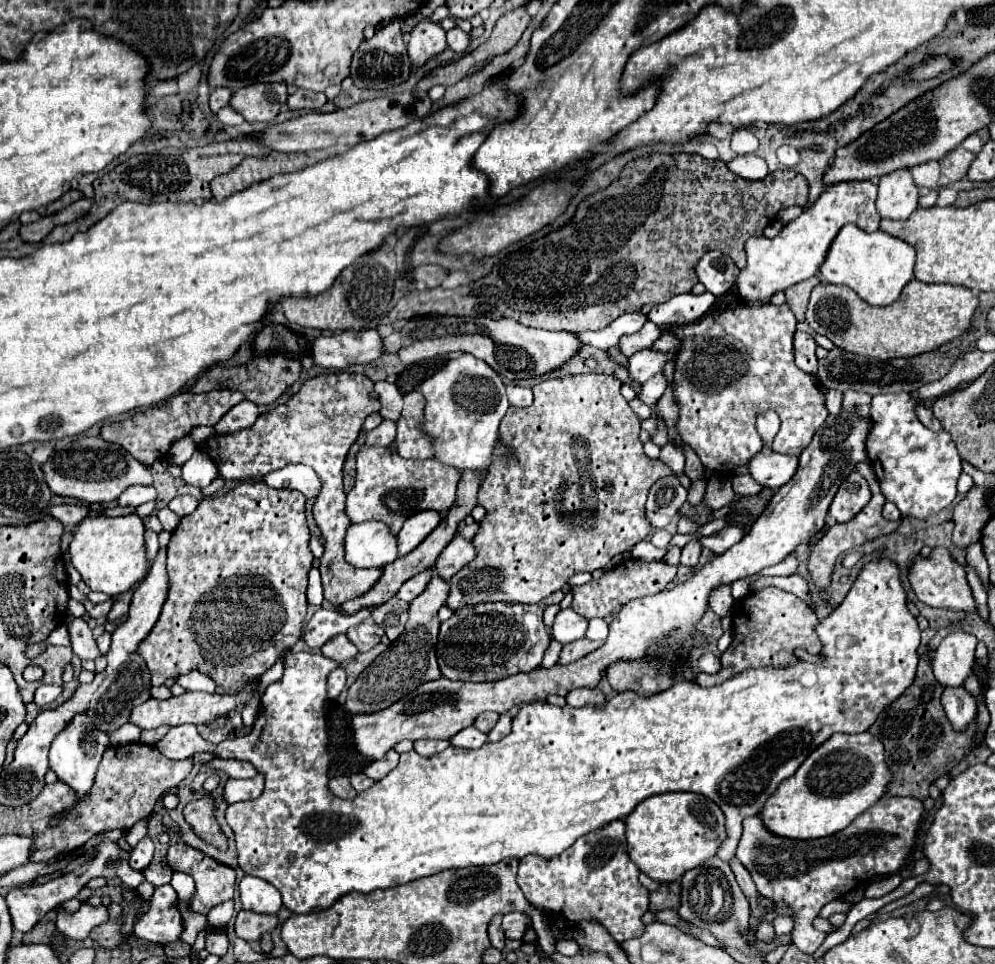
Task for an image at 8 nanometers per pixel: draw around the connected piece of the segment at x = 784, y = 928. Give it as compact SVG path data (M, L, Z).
M775 916L773 926L775 926L775 934L789 934L793 930L793 920L789 916Z

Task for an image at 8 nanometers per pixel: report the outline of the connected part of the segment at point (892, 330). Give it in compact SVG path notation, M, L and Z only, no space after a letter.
M915 278L905 286L897 302L881 308L867 304L847 286L819 284L811 292L807 322L817 334L827 336L843 350L875 360L889 360L931 352L953 338L959 338L971 328L977 306L979 298L967 288L953 284L925 284Z

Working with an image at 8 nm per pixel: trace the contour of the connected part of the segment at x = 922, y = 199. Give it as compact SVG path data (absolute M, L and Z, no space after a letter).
M919 188L919 206L929 208L929 206L935 206L935 202L937 202L937 190Z

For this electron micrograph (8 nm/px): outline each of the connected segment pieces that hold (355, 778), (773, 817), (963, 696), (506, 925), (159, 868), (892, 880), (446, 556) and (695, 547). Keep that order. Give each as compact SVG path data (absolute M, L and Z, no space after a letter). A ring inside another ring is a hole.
M359 772L359 774L353 774L353 776L351 776L351 784L353 784L353 788L355 788L357 792L363 792L363 790L367 790L367 788L373 786L373 780L367 778L363 772Z
M869 732L833 734L805 758L791 778L779 784L767 800L761 818L771 832L785 838L823 838L843 830L861 812L879 802L891 776L879 738Z
M963 686L957 688L945 688L941 704L945 708L947 718L957 730L967 728L969 722L973 722L973 716L977 712L977 700L971 692L967 692Z
M511 912L503 916L503 932L511 940L521 940L529 926L529 918L521 912Z
M151 864L144 871L145 879L154 887L170 883L172 870L166 864Z
M893 874L893 876L885 876L885 878L877 880L877 882L871 882L865 888L864 897L877 898L889 894L889 892L893 892L901 884L901 880L903 878L899 874Z
M455 536L445 550L439 554L437 562L435 562L435 570L439 572L441 578L451 580L451 576L455 576L465 564L469 564L475 558L475 548L469 540L465 540L463 536Z
M691 540L689 544L685 544L681 548L681 564L687 564L687 566L695 566L699 556L701 556L701 542L699 540Z

